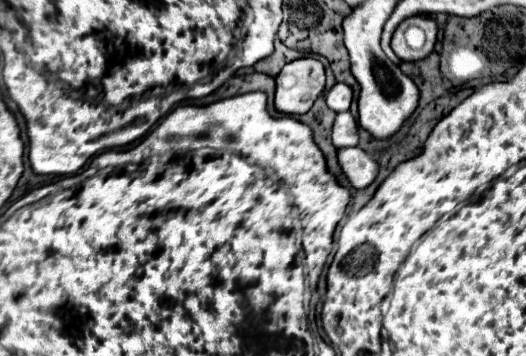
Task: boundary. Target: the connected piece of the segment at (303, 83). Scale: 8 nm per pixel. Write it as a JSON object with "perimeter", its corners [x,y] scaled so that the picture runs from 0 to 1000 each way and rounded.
{"perimeter":[[[601,163],[548,174],[525,213],[525,309],[548,326],[582,320],[620,236],[616,185]]]}

